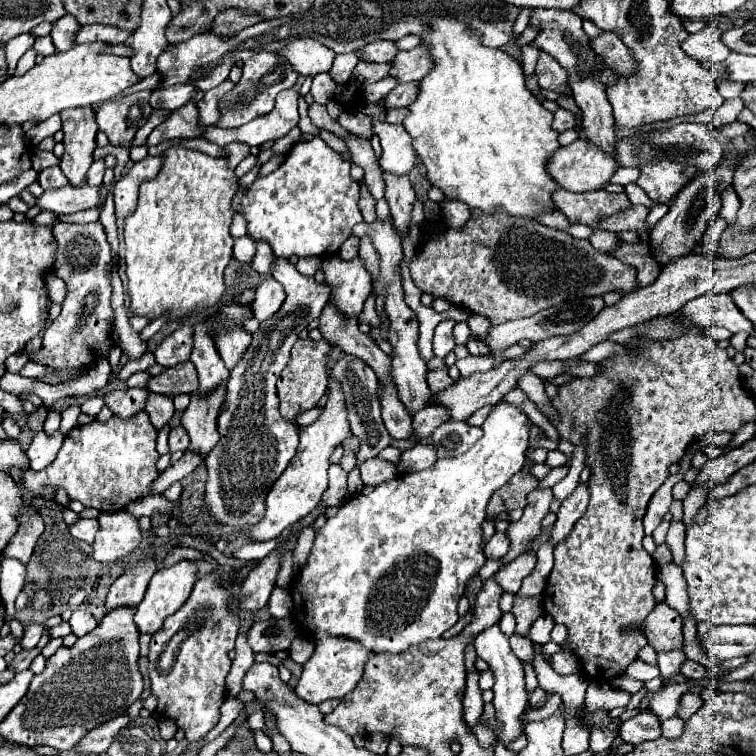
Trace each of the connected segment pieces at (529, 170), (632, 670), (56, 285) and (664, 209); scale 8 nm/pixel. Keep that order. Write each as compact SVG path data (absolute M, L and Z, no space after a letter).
M431 17L427 19L427 25L429 25L429 31L427 33L421 33L421 43L419 45L425 45L431 59L433 59L433 69L419 81L419 91L417 91L417 97L415 101L407 107L409 113L407 117L403 119L403 127L405 131L413 137L413 147L417 151L417 157L425 163L427 171L429 171L429 181L431 185L439 187L447 199L459 199L463 203L469 205L469 209L481 209L481 211L487 211L487 213L493 213L495 209L503 207L509 215L517 215L517 217L525 217L525 219L535 219L537 213L541 211L551 211L553 207L553 201L551 201L551 193L555 189L559 189L559 185L547 175L545 171L545 163L547 163L547 157L551 157L557 149L559 149L559 141L557 141L557 131L551 127L551 121L553 121L553 113L547 111L539 99L527 89L525 85L525 79L523 79L523 71L521 71L521 65L515 57L511 57L509 53L501 51L501 49L489 49L485 45L481 45L479 41L479 33L477 31L471 31L471 27L467 27L463 21L459 19L453 19L453 17Z
M635 659L635 663L631 663L631 667L627 667L625 671L629 677L633 679L639 679L639 681L649 681L649 679L655 679L659 677L659 667L657 665L649 665L641 659Z
M51 271L45 273L43 281L45 281L45 289L47 289L47 297L49 297L49 301L53 301L53 303L61 303L63 297L65 297L65 285L63 285L63 281L57 279Z
M654 205L649 210L649 214L646 219L646 223L653 228L656 223L668 212L669 206L668 205Z

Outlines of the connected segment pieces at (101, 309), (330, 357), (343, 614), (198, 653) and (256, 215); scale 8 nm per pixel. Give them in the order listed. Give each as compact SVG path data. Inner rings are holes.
M99 221L87 225L55 223L53 235L57 243L55 275L65 281L67 297L59 317L45 329L41 349L29 355L29 359L49 369L47 375L37 377L39 381L57 385L65 381L61 377L63 369L85 369L95 359L109 355L115 347L113 333L109 333L115 313L111 309L111 247L103 225Z
M331 345L331 351L327 353L327 375L329 375L327 403L325 403L319 419L315 423L311 423L309 427L301 429L301 445L297 449L297 455L291 459L291 463L283 471L283 475L273 483L271 491L267 493L263 519L247 529L247 537L255 543L277 539L285 529L289 529L293 523L297 523L309 511L315 509L323 491L327 489L327 463L329 463L329 457L331 457L335 445L341 445L345 439L351 437L345 395L343 395L341 383L331 377L331 369L341 359L341 355L343 355L343 351L337 345Z
M501 401L497 403L497 407L493 407L493 411L489 413L487 421L483 423L483 431L485 435L461 457L449 457L449 459L437 459L435 465L431 465L425 471L417 471L417 473L401 473L395 479L377 485L371 493L367 495L351 495L337 511L335 517L329 517L325 521L325 525L315 533L315 541L313 547L307 555L305 565L301 567L301 571L295 575L289 591L293 597L293 619L305 627L315 639L323 639L323 637L347 637L353 641L359 641L363 647L367 647L371 653L403 653L407 651L411 645L419 645L427 639L435 639L441 637L443 631L447 631L449 627L453 627L459 617L457 617L457 603L465 591L465 585L471 577L475 577L475 573L481 569L481 565L487 561L485 553L483 553L483 531L481 531L481 523L485 521L485 509L487 509L487 501L491 499L493 491L497 491L499 487L503 487L521 467L525 461L525 451L529 447L529 419L525 413L521 413L519 409L511 407L509 403Z
M209 573L195 583L187 603L175 615L167 617L163 629L151 637L149 677L151 677L151 693L159 699L157 713L175 719L177 727L185 731L187 743L197 743L219 721L219 707L225 701L225 677L231 669L229 651L235 647L235 637L239 633L239 617L233 615L231 601L233 597L227 593L227 589L219 585L217 575Z
M311 139L311 141L299 141L291 147L287 159L279 165L277 171L257 177L247 191L239 185L231 209L235 213L241 213L247 221L247 235L253 241L267 241L273 249L275 257L331 257L339 251L343 241L351 235L351 229L355 223L361 223L361 211L359 211L359 183L351 179L349 175L351 163L343 161L339 153L335 153L323 139Z

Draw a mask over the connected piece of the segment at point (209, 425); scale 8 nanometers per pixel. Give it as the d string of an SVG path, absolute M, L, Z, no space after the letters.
M219 387L219 391L213 391L211 395L191 395L191 403L183 413L183 427L187 429L191 437L189 451L207 455L219 441L217 431L217 415L223 401L225 389Z

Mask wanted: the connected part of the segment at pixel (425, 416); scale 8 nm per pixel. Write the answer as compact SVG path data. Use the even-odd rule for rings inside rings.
M425 407L423 411L417 411L413 417L413 439L425 439L429 437L441 423L447 421L447 411L443 407Z

